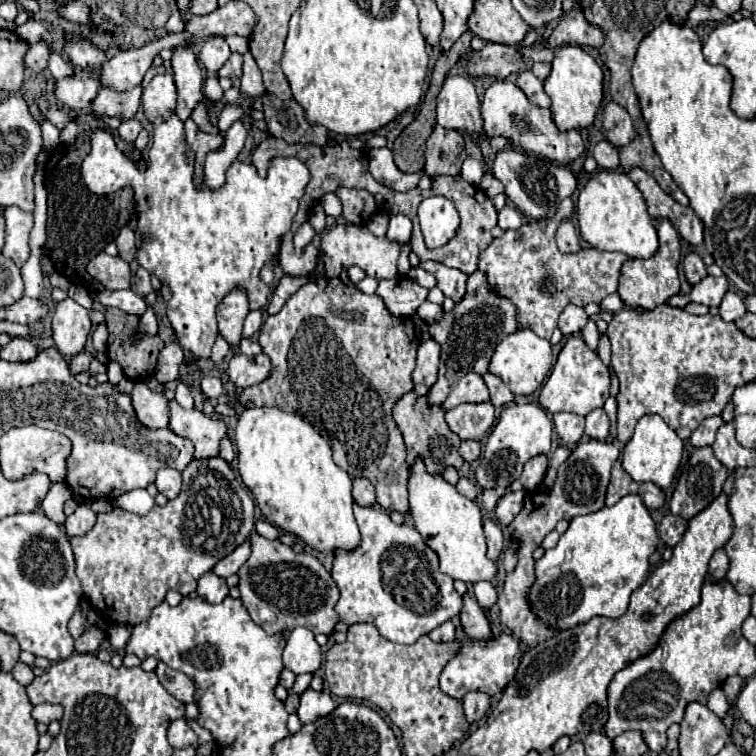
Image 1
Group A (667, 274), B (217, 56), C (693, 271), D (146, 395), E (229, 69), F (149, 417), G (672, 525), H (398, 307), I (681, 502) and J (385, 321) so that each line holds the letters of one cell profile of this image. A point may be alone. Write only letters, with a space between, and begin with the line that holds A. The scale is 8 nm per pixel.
A
B
C
D F
E
G
H
I
J

